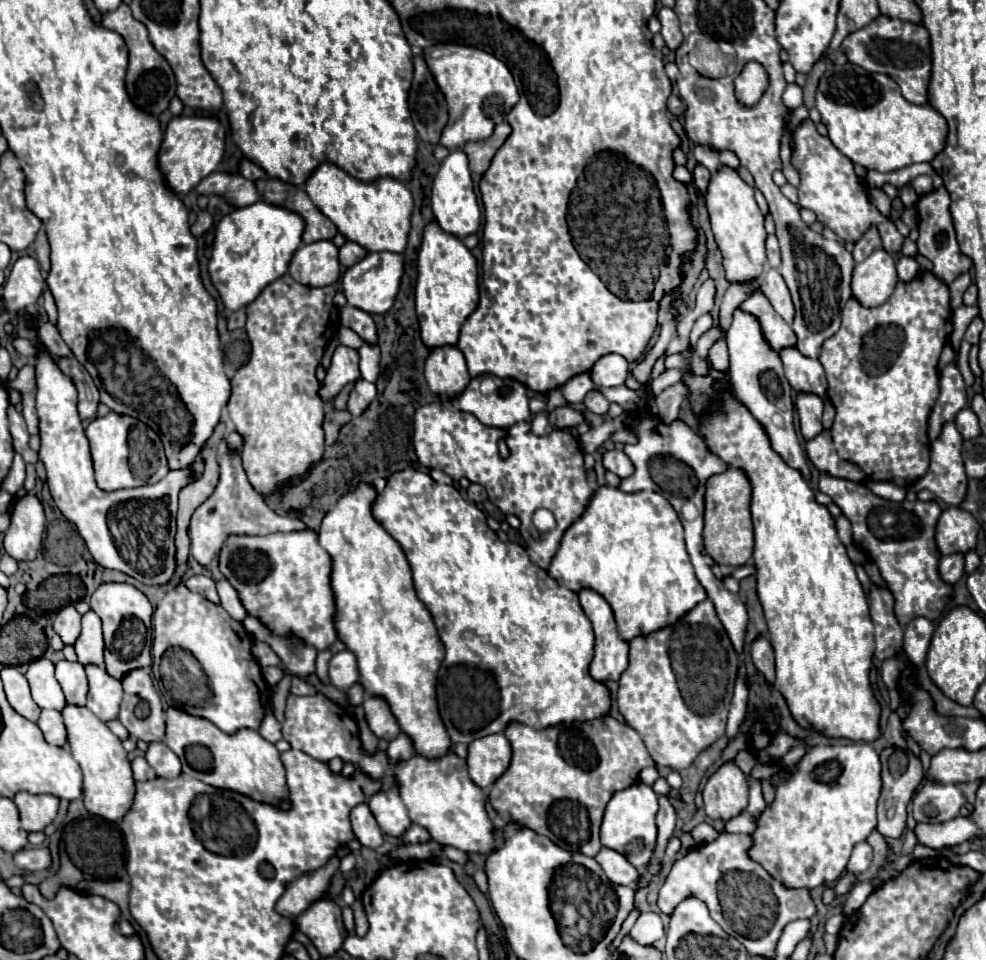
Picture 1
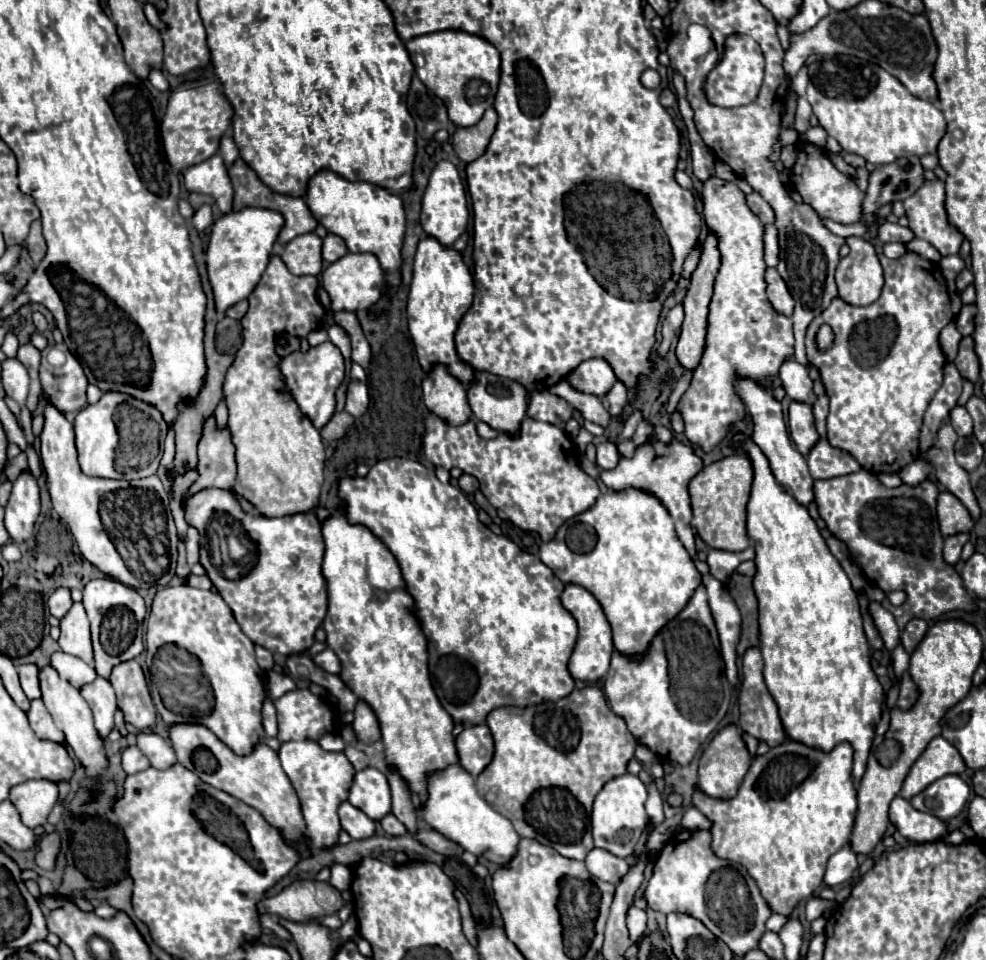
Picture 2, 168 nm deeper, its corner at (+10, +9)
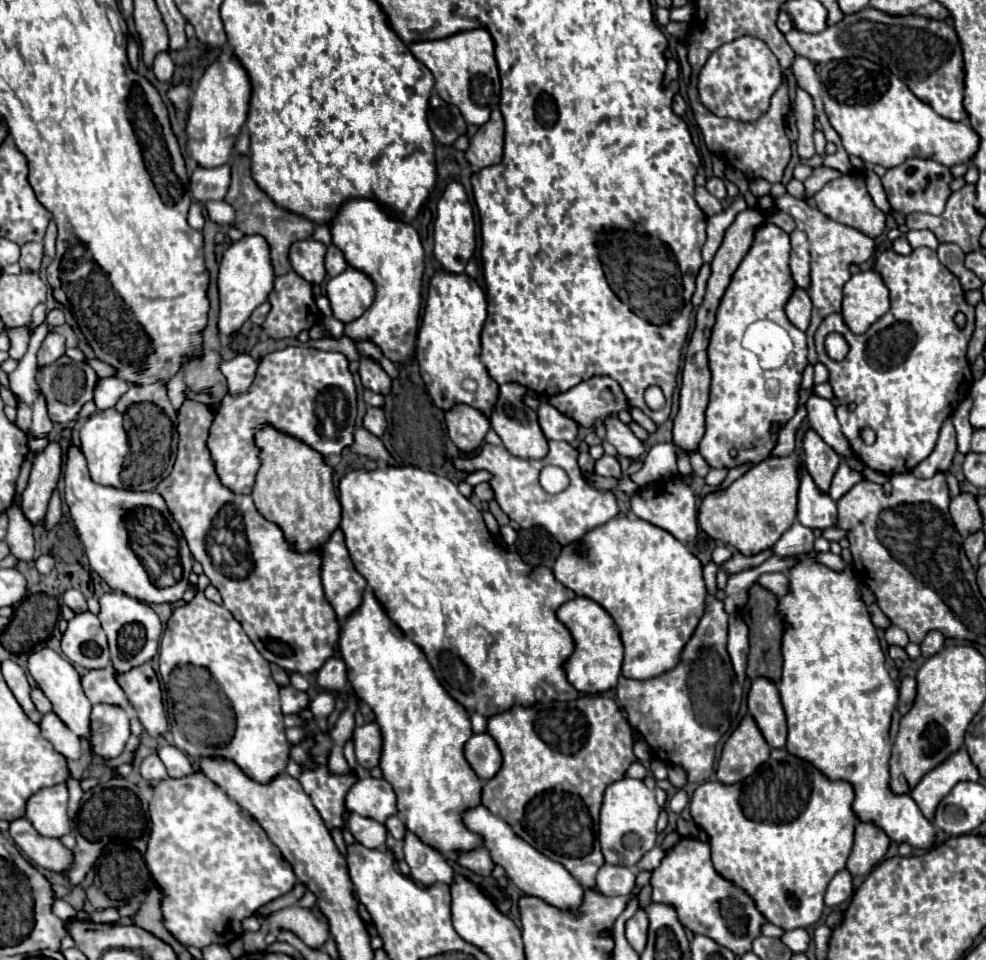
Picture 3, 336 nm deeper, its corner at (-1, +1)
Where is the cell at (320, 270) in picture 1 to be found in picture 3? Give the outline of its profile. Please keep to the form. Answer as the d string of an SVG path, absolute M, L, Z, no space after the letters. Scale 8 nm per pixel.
M311 238L303 242L293 242L289 250L289 262L301 278L305 278L311 284L321 284L325 278L325 252L327 246Z

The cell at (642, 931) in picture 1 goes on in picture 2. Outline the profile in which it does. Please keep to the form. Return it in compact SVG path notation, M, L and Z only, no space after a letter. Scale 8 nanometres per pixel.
M630 906L628 916L626 916L626 924L628 924L628 930L630 930L630 938L634 942L638 942L638 938L644 934L646 922L648 922L646 912L640 910L640 908L636 908L636 906Z

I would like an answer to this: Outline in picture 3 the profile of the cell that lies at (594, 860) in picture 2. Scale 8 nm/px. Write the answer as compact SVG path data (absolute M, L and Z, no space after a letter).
M603 864L597 874L597 890L603 896L629 894L635 886L635 874L625 866Z

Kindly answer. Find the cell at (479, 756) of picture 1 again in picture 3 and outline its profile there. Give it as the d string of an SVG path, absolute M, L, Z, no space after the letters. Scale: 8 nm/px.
M489 734L469 738L469 764L481 780L489 780L501 768L501 752Z

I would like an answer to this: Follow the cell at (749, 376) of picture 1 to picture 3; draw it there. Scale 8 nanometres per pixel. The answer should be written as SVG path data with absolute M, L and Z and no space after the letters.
M801 470L797 520L811 530L825 530L835 526L835 502L829 494L823 494L807 474Z

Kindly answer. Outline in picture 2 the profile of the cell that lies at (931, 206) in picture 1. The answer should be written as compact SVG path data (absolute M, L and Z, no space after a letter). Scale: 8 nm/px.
M926 180L916 194L904 200L904 208L916 238L930 242L940 256L950 256L960 250L964 236L948 222L942 180Z

